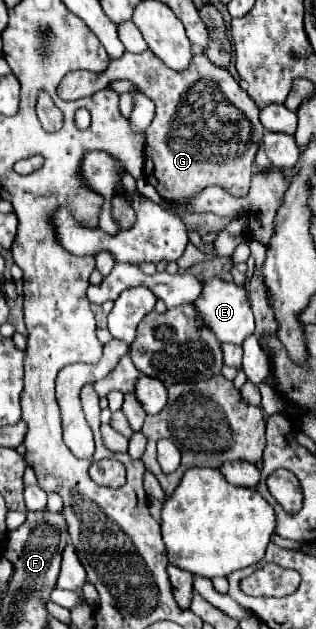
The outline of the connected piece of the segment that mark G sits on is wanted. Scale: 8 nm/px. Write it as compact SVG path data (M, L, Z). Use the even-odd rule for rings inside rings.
M145 50L141 54L127 52L117 62L111 62L109 68L103 74L95 74L95 72L89 72L89 70L69 72L61 80L61 84L57 88L57 94L63 100L77 100L77 98L95 94L97 90L103 90L113 80L133 82L157 106L155 108L155 118L153 118L151 126L145 130L145 172L149 172L151 176L157 178L157 182L159 182L157 192L163 200L179 202L183 198L189 198L189 196L201 192L205 186L219 186L235 198L247 196L251 178L255 174L253 160L255 160L255 154L261 146L263 126L259 122L257 104L249 98L249 94L245 90L239 88L237 80L233 80L233 76L227 70L221 70L221 68L213 66L201 52L197 52L193 56L193 62L191 62L189 70L185 70L185 72L169 70L151 50ZM203 152L217 152L217 160L209 160L211 156L207 156Z

